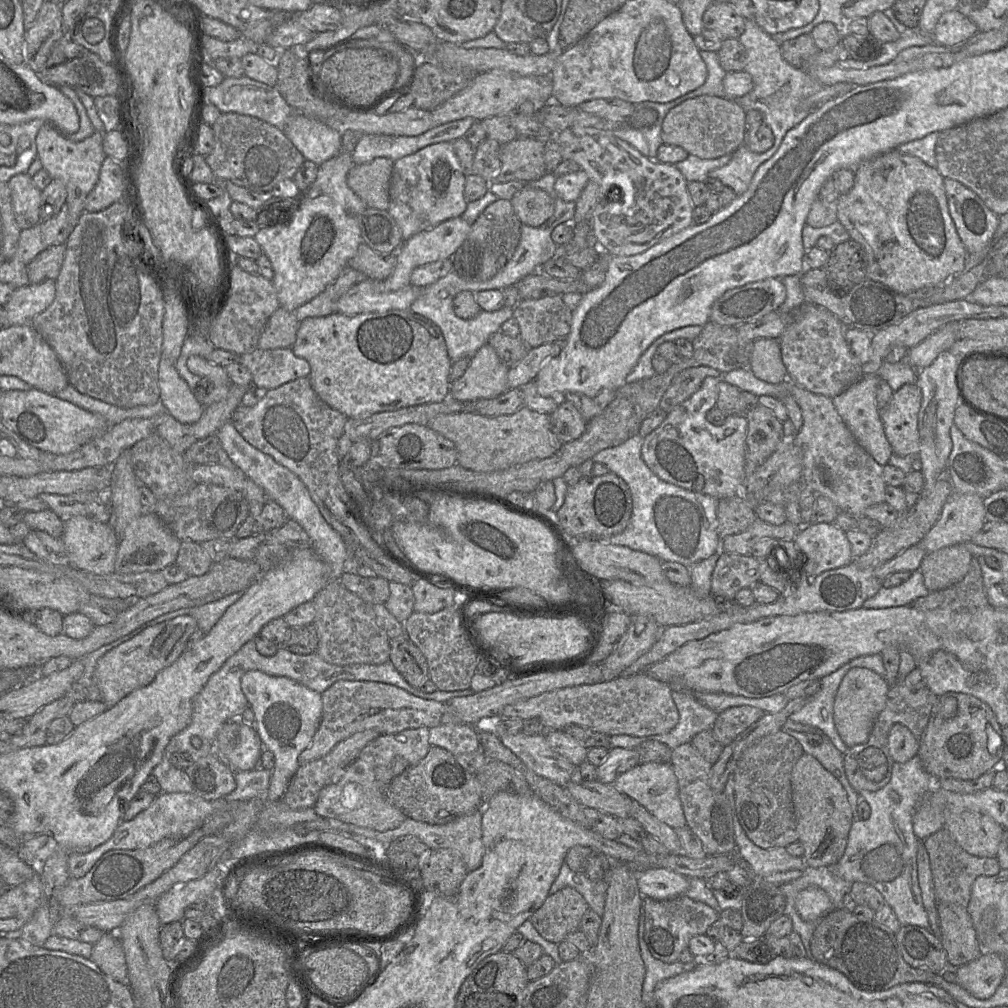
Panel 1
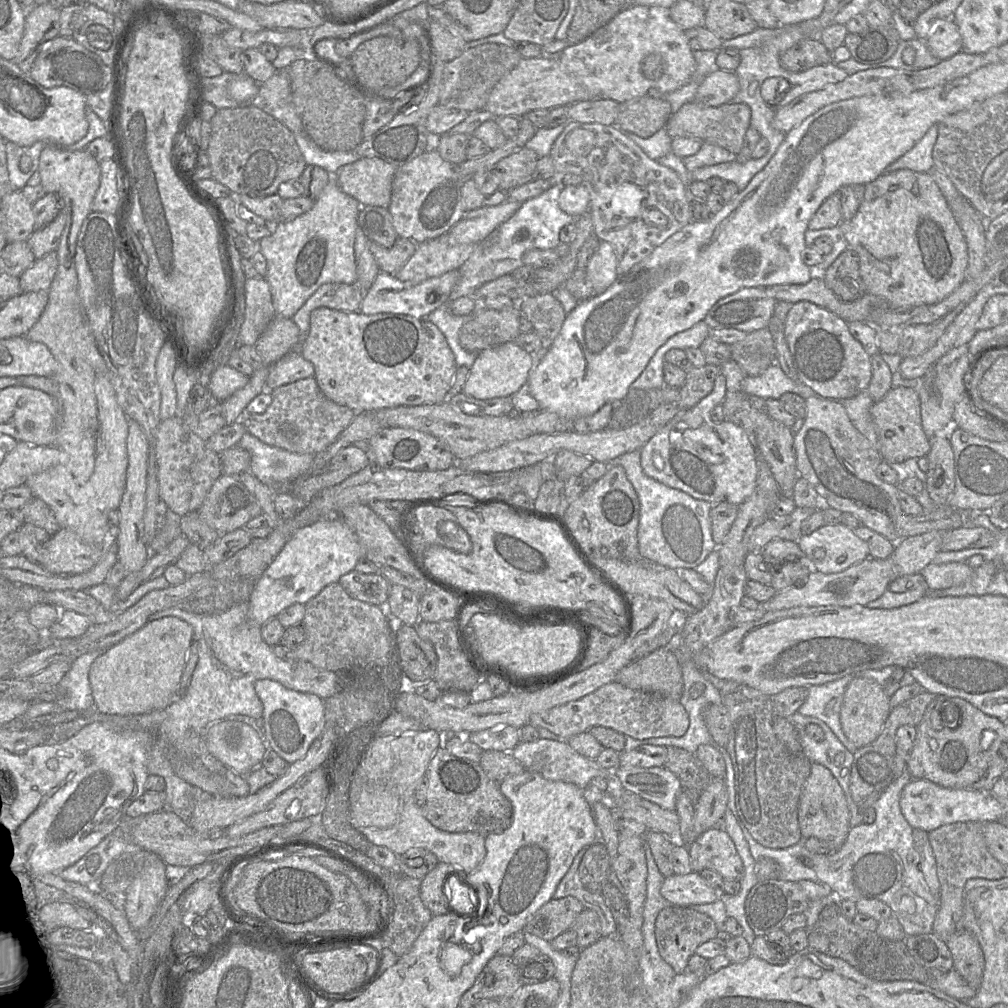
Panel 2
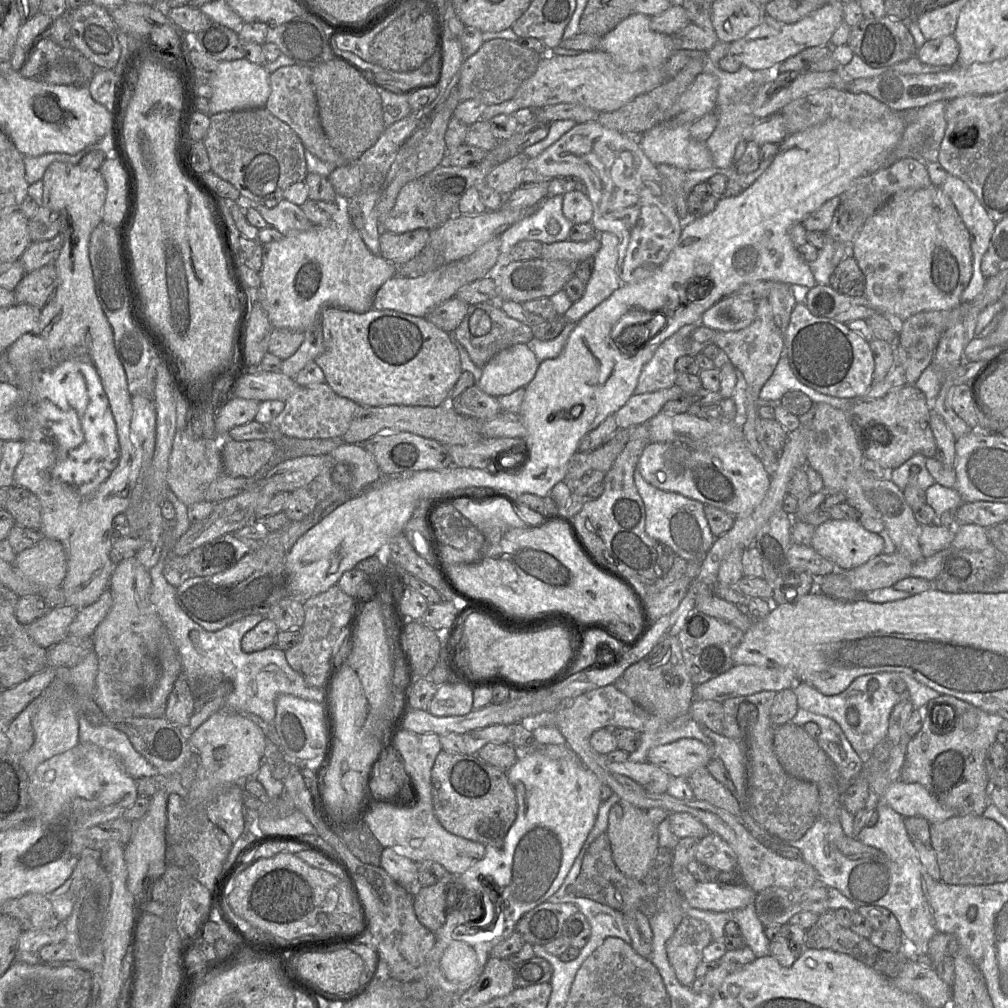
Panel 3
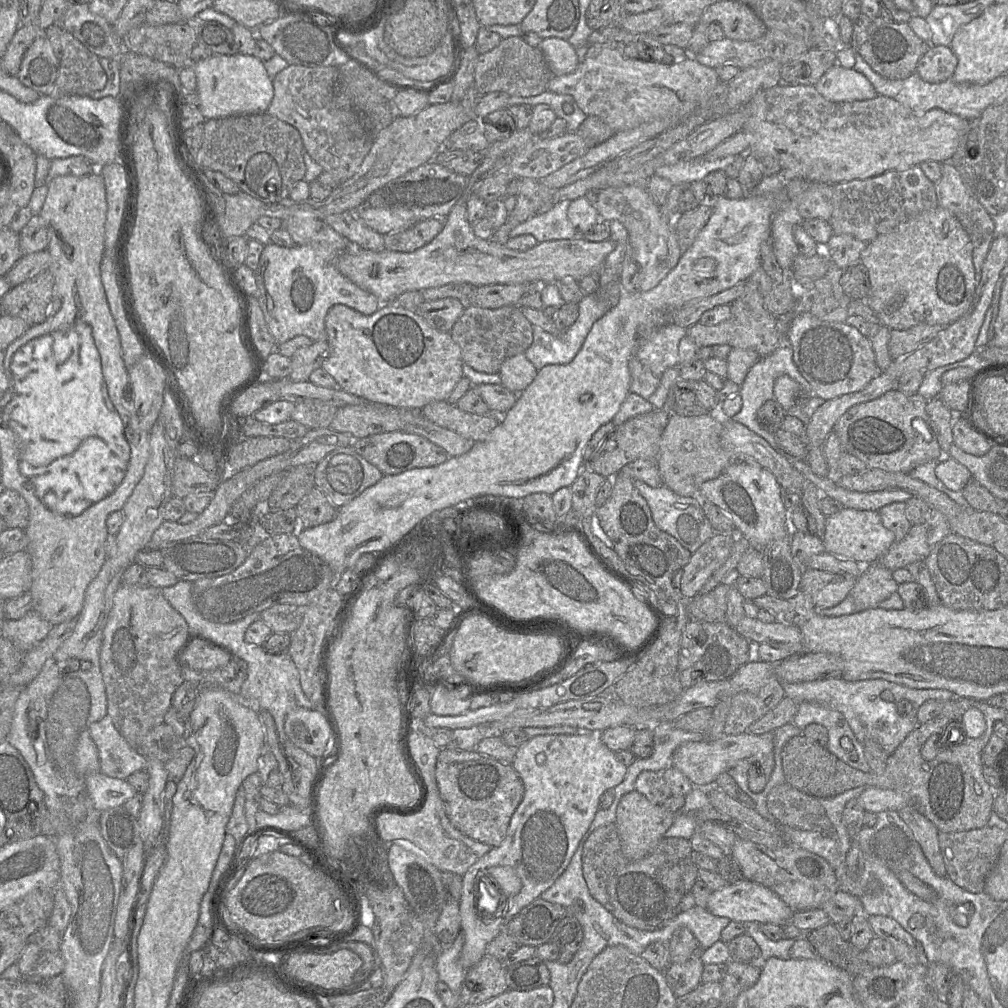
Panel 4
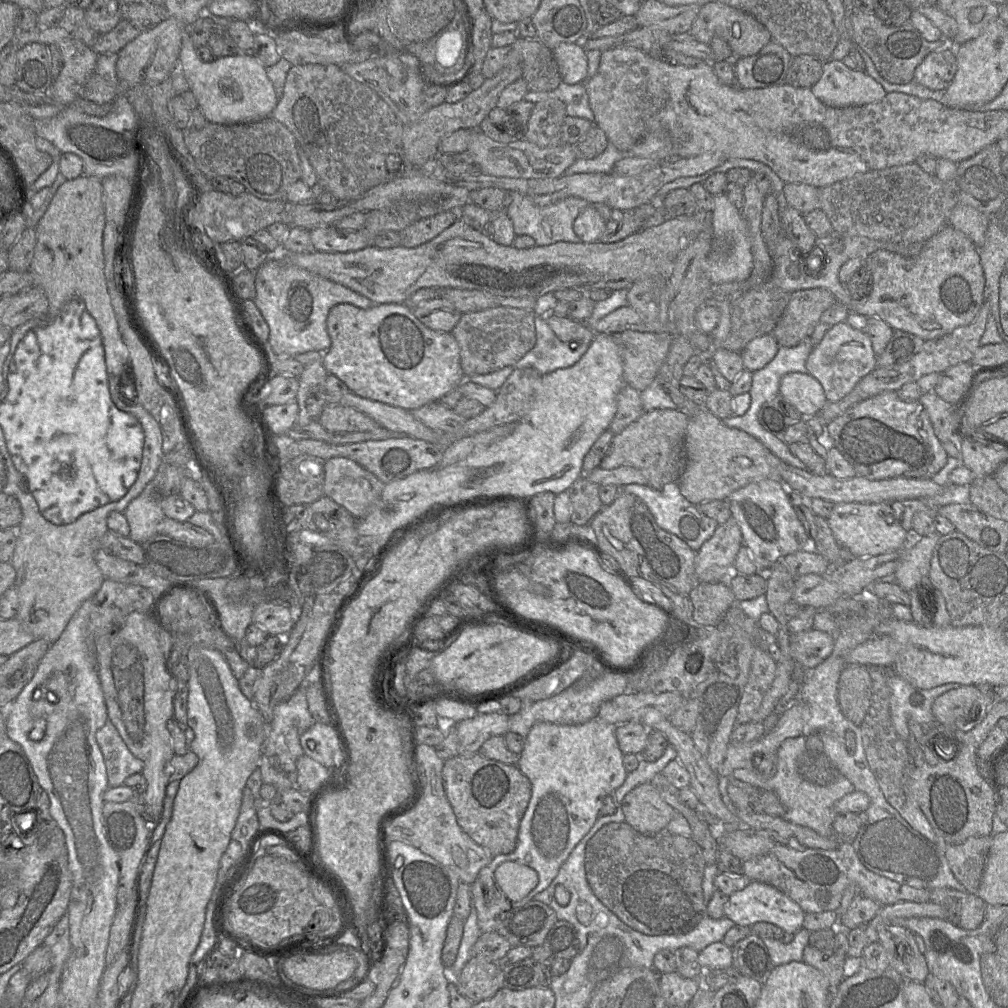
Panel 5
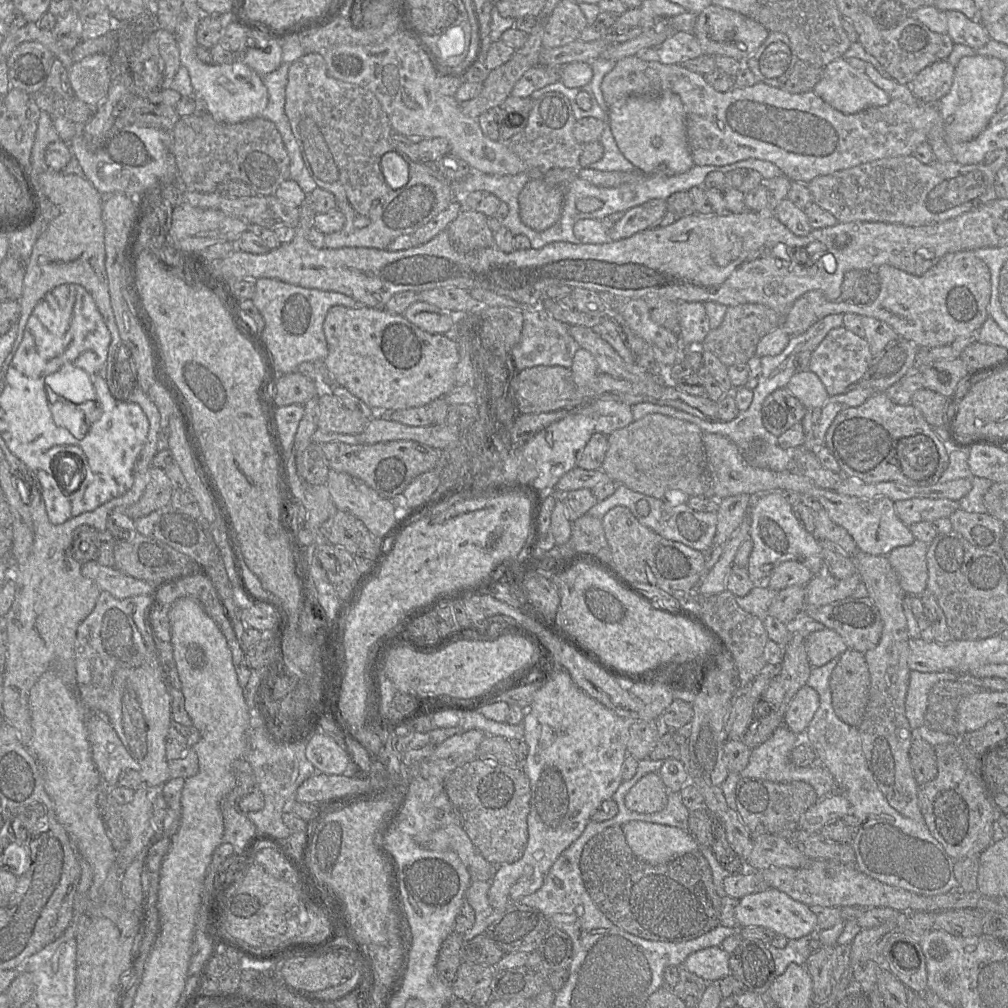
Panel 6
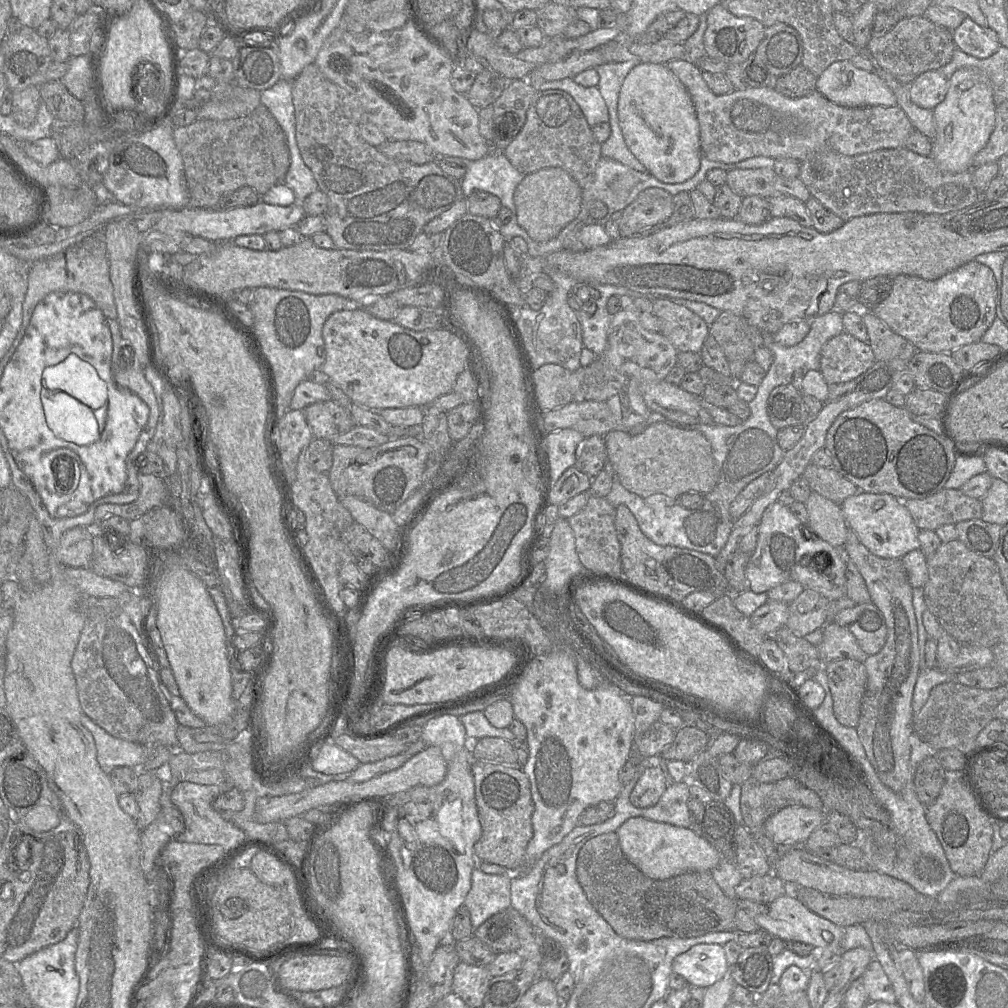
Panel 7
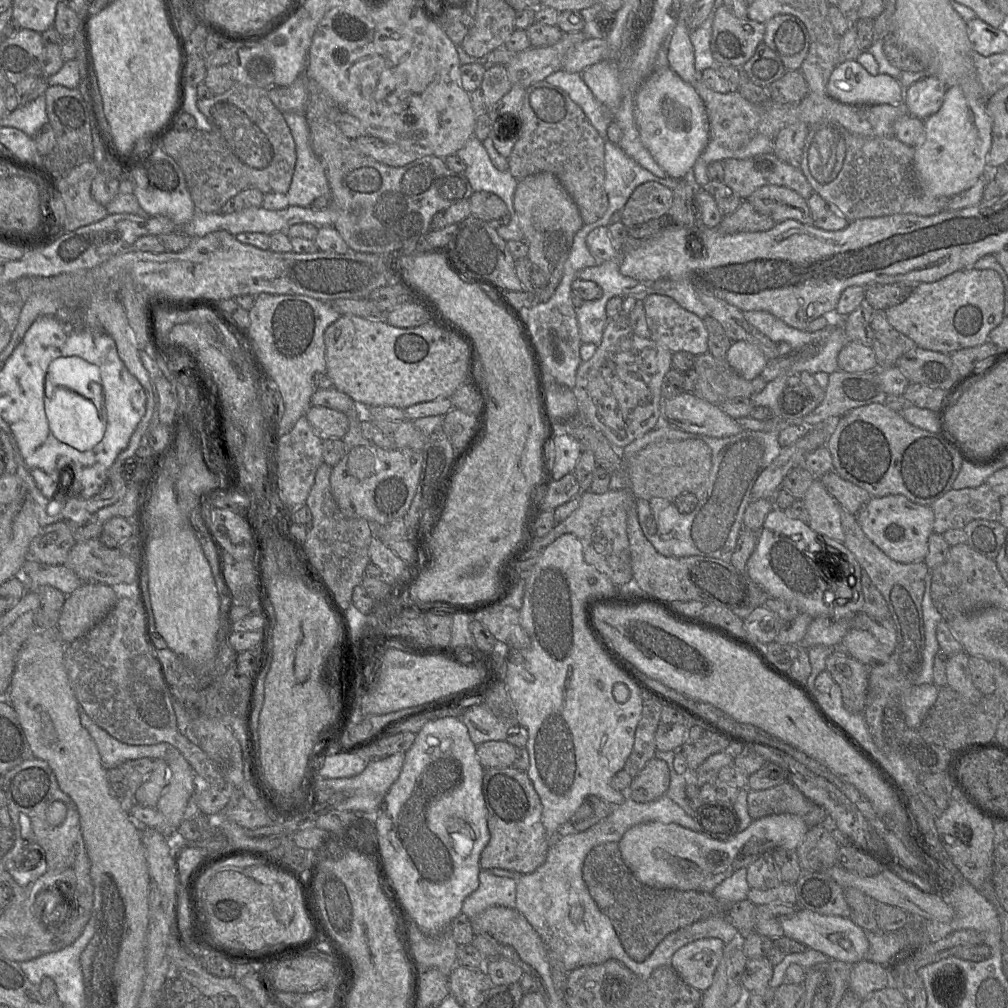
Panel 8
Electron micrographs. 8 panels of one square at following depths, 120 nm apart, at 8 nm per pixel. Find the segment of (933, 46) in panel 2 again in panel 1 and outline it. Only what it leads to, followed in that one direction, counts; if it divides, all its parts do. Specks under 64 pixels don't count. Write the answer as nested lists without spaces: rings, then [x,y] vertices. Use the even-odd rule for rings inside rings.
[[[955,9],[940,16],[932,35],[935,43],[953,47],[964,43],[978,31],[973,21]]]

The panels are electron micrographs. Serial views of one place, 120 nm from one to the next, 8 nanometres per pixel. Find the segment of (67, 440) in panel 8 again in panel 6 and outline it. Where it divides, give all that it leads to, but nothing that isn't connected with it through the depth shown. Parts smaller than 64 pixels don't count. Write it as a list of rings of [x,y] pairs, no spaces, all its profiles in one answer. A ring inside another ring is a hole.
[[[60,398],[50,404],[50,410],[55,423],[67,429],[76,439],[82,440],[88,433],[91,425],[97,421],[93,416],[96,401],[87,401],[81,405]]]

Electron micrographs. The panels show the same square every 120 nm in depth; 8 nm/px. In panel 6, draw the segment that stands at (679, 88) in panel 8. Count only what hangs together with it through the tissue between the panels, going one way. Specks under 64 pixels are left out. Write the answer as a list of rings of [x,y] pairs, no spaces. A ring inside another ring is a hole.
[[[678,95],[627,96],[609,107],[608,118],[620,151],[644,174],[679,175],[694,166],[687,139],[685,110]]]

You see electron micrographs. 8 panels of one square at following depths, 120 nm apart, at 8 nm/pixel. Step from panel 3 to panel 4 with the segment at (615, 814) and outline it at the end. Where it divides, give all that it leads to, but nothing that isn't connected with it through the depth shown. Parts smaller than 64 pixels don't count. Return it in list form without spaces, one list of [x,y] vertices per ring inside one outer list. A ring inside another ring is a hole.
[[[632,791],[624,795],[616,810],[616,827],[621,840],[623,855],[638,861],[652,852],[676,818],[676,813],[665,810],[660,804],[650,802],[644,795]]]

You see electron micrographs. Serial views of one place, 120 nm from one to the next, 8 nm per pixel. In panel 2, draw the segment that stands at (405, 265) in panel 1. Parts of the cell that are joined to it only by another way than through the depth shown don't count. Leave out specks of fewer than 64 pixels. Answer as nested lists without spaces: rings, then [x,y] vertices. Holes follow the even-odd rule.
[[[507,198],[495,206],[483,206],[466,214],[446,233],[450,244],[479,243],[509,220],[522,203]]]

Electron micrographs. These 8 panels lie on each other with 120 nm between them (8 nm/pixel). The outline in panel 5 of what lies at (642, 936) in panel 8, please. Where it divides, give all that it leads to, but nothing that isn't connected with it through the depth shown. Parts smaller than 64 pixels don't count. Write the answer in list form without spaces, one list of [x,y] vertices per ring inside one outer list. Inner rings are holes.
[[[626,822],[604,825],[586,844],[584,853],[585,876],[595,897],[628,927],[648,936],[687,934],[708,916],[702,887],[705,867],[693,839],[667,832],[643,835]]]

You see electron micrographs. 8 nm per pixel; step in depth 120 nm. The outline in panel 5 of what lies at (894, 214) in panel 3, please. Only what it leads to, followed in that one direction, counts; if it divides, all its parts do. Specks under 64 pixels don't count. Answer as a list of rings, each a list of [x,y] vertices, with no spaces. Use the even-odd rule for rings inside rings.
[[[946,225],[915,257],[903,257],[880,249],[865,258],[873,286],[867,298],[851,300],[849,312],[877,317],[893,330],[902,330],[924,341],[940,338],[955,328],[970,324],[983,302],[985,276],[978,249],[961,231]]]

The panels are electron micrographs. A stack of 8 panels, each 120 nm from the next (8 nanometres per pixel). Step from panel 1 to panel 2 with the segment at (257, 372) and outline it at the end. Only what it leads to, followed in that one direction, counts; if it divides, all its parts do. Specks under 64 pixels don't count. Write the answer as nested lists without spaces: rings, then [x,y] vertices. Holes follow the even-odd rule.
[[[293,349],[282,359],[267,367],[268,376],[265,388],[271,392],[298,380],[314,377],[315,374],[313,364],[304,359],[297,349]]]

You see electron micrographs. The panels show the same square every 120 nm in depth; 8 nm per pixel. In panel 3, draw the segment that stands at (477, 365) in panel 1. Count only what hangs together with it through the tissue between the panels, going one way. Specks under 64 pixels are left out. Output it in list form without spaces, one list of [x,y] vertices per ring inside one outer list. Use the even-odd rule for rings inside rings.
[[[516,344],[494,356],[475,384],[490,396],[509,395],[525,388],[534,378],[539,361],[528,344]]]

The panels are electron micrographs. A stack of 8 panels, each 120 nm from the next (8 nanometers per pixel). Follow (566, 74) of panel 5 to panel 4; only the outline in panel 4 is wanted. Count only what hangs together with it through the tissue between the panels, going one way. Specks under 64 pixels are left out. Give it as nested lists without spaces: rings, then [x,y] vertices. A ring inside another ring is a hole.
[[[546,38],[542,40],[540,49],[553,75],[569,74],[580,63],[575,48],[567,40]]]

